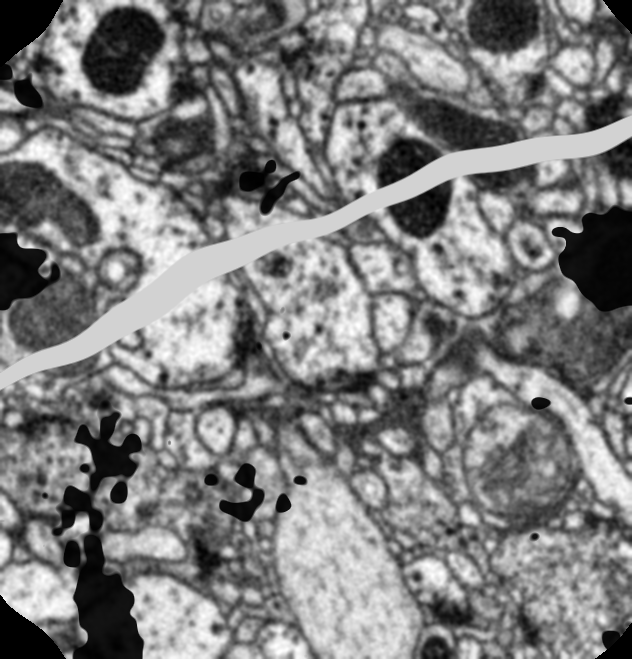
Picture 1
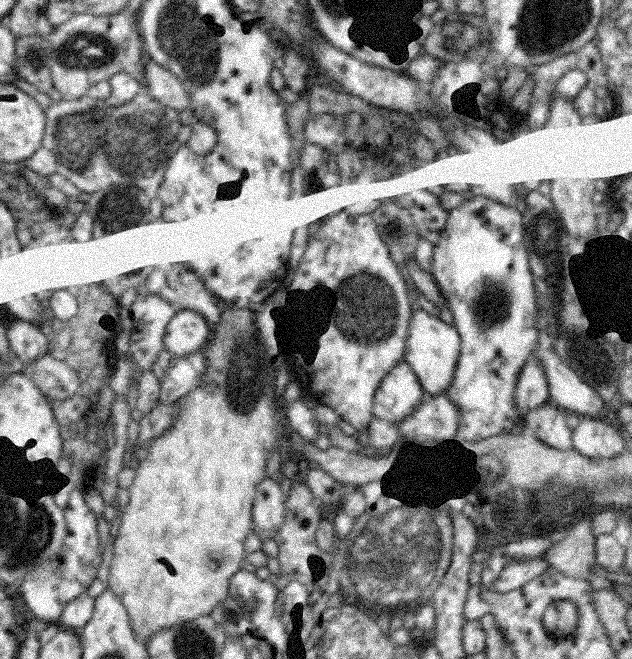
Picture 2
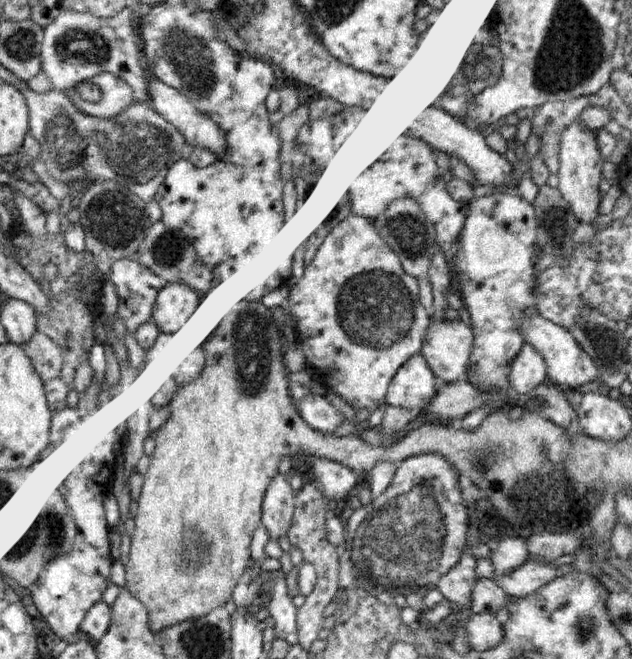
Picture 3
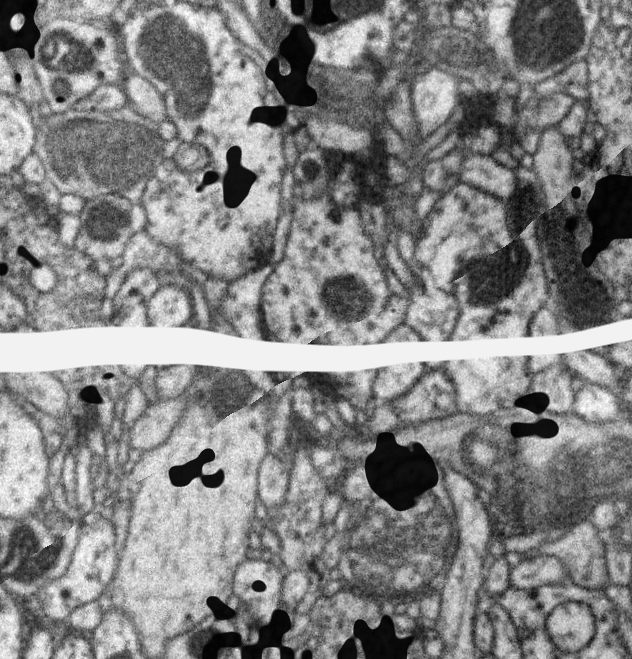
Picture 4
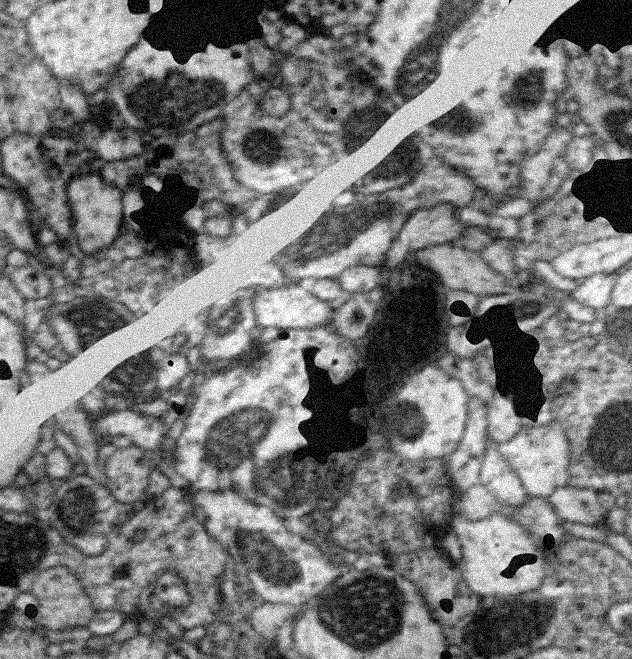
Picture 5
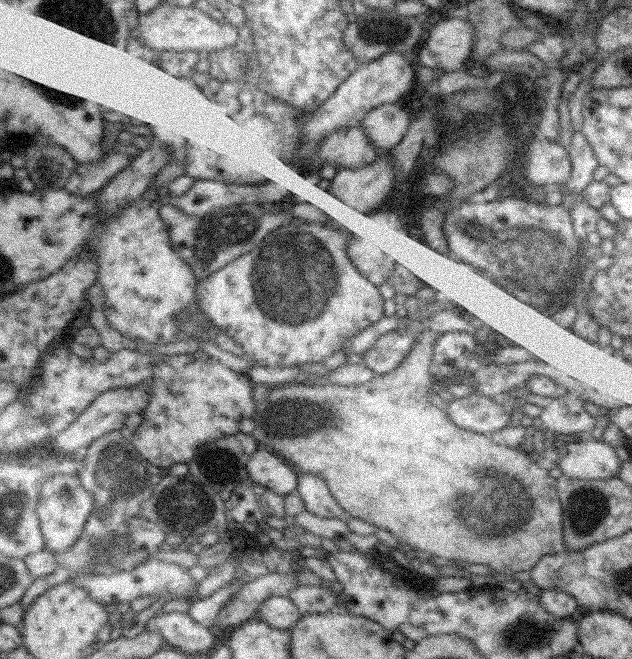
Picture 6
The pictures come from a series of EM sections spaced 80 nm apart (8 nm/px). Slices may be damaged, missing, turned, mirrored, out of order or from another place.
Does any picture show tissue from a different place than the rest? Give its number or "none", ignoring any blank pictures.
5

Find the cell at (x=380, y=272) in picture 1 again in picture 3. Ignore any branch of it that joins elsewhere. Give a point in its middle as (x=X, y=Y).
(x=448, y=349)

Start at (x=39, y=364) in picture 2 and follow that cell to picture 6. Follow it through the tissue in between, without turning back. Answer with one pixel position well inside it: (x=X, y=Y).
(x=309, y=598)

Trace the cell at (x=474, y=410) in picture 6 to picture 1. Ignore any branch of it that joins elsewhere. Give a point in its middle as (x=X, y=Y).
(x=370, y=486)

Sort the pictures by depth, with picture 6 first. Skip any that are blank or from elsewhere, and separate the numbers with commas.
6, 3, 2, 4, 1

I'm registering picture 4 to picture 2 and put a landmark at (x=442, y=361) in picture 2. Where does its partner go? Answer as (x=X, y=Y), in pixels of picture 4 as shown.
(x=450, y=324)

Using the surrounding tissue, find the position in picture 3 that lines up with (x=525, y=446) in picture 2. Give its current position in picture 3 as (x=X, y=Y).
(x=528, y=424)

